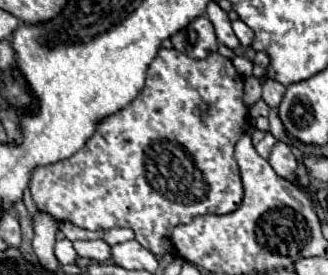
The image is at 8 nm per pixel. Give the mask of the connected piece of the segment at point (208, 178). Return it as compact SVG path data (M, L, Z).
M160 49L156 59L152 61L152 65L148 67L148 77L146 77L146 85L140 91L140 95L126 105L122 111L110 115L108 119L104 119L98 127L96 133L86 141L86 145L74 153L70 159L64 159L56 165L48 165L48 167L38 167L32 173L30 179L30 193L32 199L36 201L36 207L48 215L52 215L56 221L70 221L76 227L84 227L90 231L106 231L112 227L128 227L134 231L136 241L146 247L150 253L154 255L170 255L174 245L172 245L172 229L176 225L188 223L192 221L192 217L200 217L206 213L214 213L214 215L224 215L224 213L232 213L240 207L240 201L244 197L244 187L240 181L240 169L236 165L234 159L234 147L236 141L244 135L244 123L250 119L248 113L248 105L244 103L244 79L242 75L236 71L236 67L232 65L230 59L222 57L220 53L210 53L206 59L192 59L176 49Z

